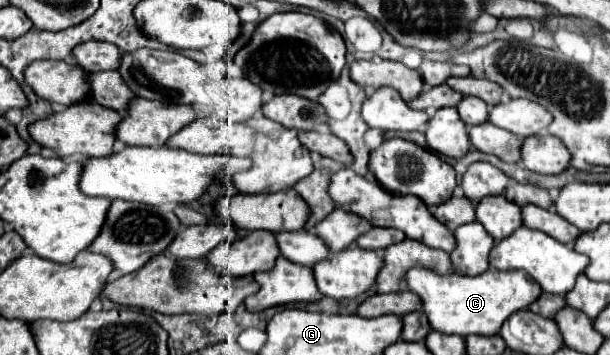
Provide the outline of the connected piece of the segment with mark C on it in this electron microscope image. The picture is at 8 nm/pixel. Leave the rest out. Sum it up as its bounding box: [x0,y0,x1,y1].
[405,267,543,337]

